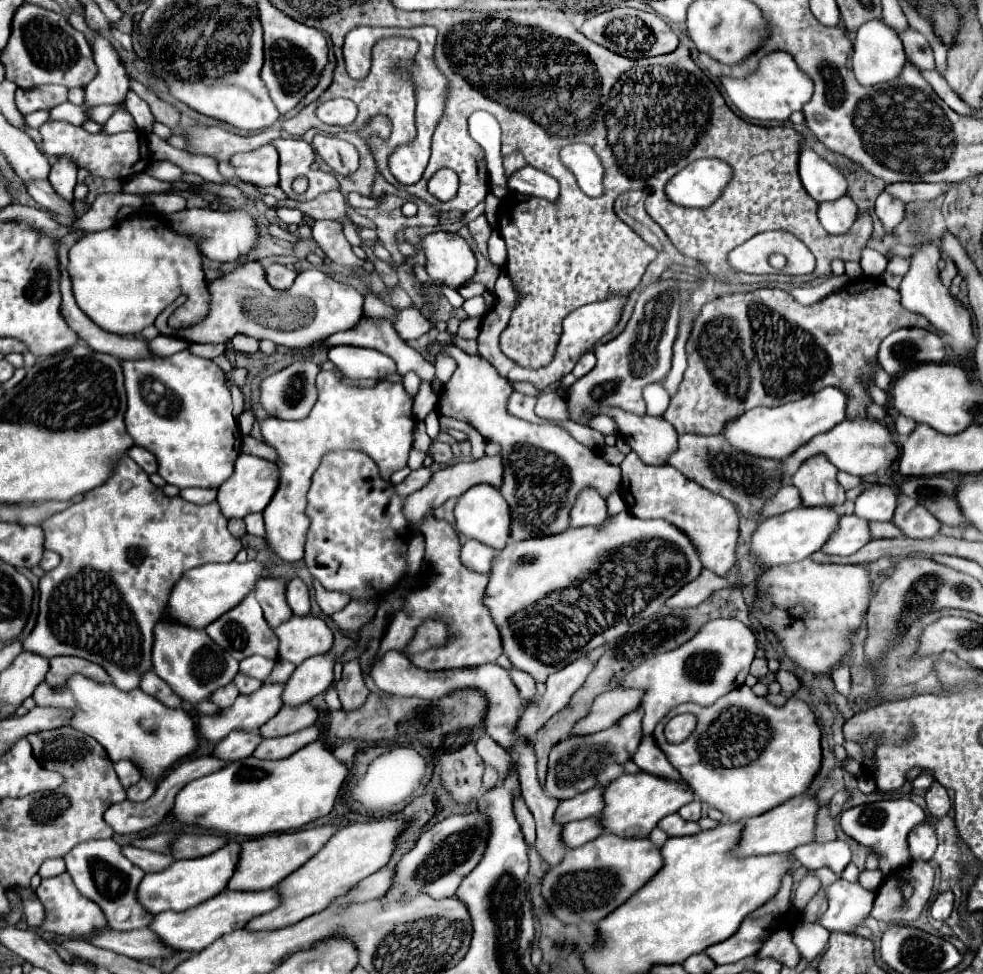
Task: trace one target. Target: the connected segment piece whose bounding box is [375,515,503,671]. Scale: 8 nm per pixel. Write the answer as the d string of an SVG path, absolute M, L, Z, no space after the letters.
M429 515L421 523L421 535L425 537L425 561L427 567L421 575L419 589L413 589L403 603L403 609L389 617L385 633L381 637L381 645L377 651L377 659L381 659L387 651L399 651L409 645L417 627L427 619L439 619L449 629L449 641L441 647L431 647L423 653L415 653L409 661L425 671L441 671L441 669L463 669L477 667L483 663L493 663L503 653L501 633L491 619L489 609L483 605L485 587L489 583L489 575L475 573L467 569L459 559L459 535L455 529L433 515Z

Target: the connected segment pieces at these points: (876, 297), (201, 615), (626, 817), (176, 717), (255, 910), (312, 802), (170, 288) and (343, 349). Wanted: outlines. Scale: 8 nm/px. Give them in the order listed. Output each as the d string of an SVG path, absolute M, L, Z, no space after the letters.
M861 275L851 281L847 283L847 287L839 289L837 293L831 293L823 301L809 307L803 307L787 291L777 289L777 287L755 289L751 293L725 295L725 297L705 303L693 323L693 331L687 341L689 365L685 369L685 375L683 375L683 381L679 383L677 393L671 397L671 403L667 411L663 413L663 419L669 421L677 429L679 435L681 433L717 435L721 433L721 429L725 427L729 419L739 417L741 413L757 405L777 407L789 401L797 401L809 393L821 391L827 385L845 389L845 393L849 393L849 397L859 403L859 407L849 407L849 413L847 413L849 419L865 417L867 403L871 403L871 399L863 389L861 375L863 373L873 375L865 359L877 357L877 349L881 341L889 333L901 327L921 327L941 337L945 335L935 331L923 315L903 309L903 305L899 303L899 293L887 287L881 279Z
M245 561L245 563L207 563L203 567L195 567L177 585L173 587L167 613L173 613L177 621L185 621L185 625L193 625L195 629L205 629L213 619L221 617L229 609L237 607L253 589L255 583L263 577L265 565L261 561Z
M645 771L635 775L623 773L605 789L605 809L599 821L607 833L617 833L619 837L647 837L663 817L679 811L693 799L695 793L685 781L669 781Z
M73 675L63 687L59 689L51 689L45 681L41 685L37 685L33 699L37 705L41 707L65 707L65 709L73 709L73 721L69 723L73 729L91 735L93 739L97 739L109 753L109 759L113 763L121 761L121 759L129 759L131 763L137 765L137 769L141 771L143 779L147 781L157 781L161 779L161 775L175 765L179 759L183 759L185 755L191 755L197 747L199 747L199 737L195 731L195 723L191 719L189 713L185 713L183 709L169 709L163 707L161 703L157 703L157 699L151 699L147 693L143 693L141 689L135 691L119 691L113 683L97 683L93 679L87 679L83 675Z
M275 887L265 889L265 891L223 891L223 893L215 895L213 899L209 899L189 911L181 911L181 913L163 911L153 917L153 923L149 927L161 937L161 941L165 941L165 945L169 945L177 951L199 953L205 947L209 947L213 941L217 941L219 937L223 937L235 929L243 929L243 925L247 925L253 917L263 915L263 913L275 909L277 905L281 905L281 895L277 893Z
M313 741L279 761L245 757L213 775L187 783L175 799L173 815L181 823L199 825L223 835L261 837L301 829L331 813L347 773L349 769L337 761L321 741Z
M135 213L111 229L83 235L69 251L67 271L79 309L109 333L141 333L179 295L201 301L207 313L209 293L197 241L173 233L157 215Z
M337 345L327 351L327 359L351 379L385 379L395 373L395 361L373 349Z

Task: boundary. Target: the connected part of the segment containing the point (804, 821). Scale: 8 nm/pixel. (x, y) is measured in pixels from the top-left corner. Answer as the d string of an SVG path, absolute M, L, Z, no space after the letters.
M803 793L759 817L743 821L743 837L735 855L749 857L749 855L769 855L769 853L791 853L795 847L811 843L815 837L817 811L819 811L819 801Z

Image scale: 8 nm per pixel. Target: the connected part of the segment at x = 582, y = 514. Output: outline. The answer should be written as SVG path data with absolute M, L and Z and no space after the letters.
M585 489L581 497L577 497L577 505L571 513L571 527L585 527L585 525L601 525L607 519L607 505L595 489Z

